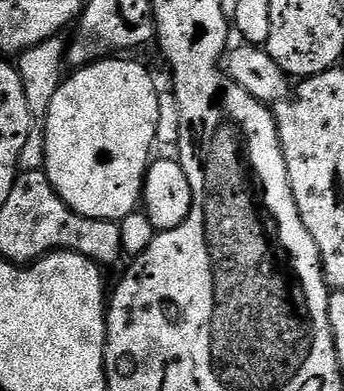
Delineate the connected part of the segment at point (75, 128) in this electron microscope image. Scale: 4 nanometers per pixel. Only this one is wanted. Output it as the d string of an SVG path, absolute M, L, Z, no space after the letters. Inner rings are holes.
M106 56L101 60L95 60L89 66L83 66L73 71L74 75L67 77L61 88L52 96L52 104L48 108L46 117L46 165L44 172L56 188L56 192L78 214L83 214L86 218L95 218L96 220L108 220L109 222L118 222L128 215L135 213L142 202L142 187L146 180L146 171L152 161L150 149L156 146L156 120L158 119L158 95L159 87L154 87L154 78L138 62L129 62L126 56Z

